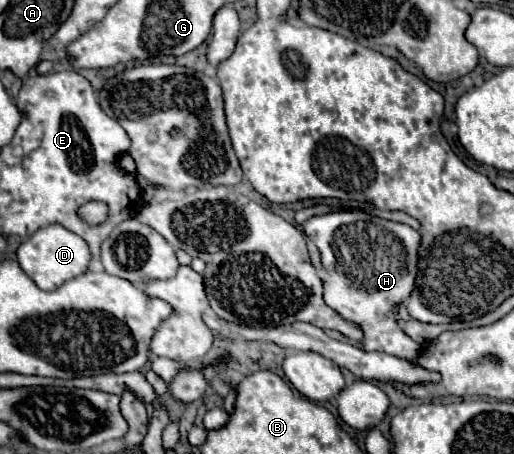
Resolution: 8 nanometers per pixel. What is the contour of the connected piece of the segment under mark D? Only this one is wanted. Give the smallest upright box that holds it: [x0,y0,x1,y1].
[17,224,91,290]

